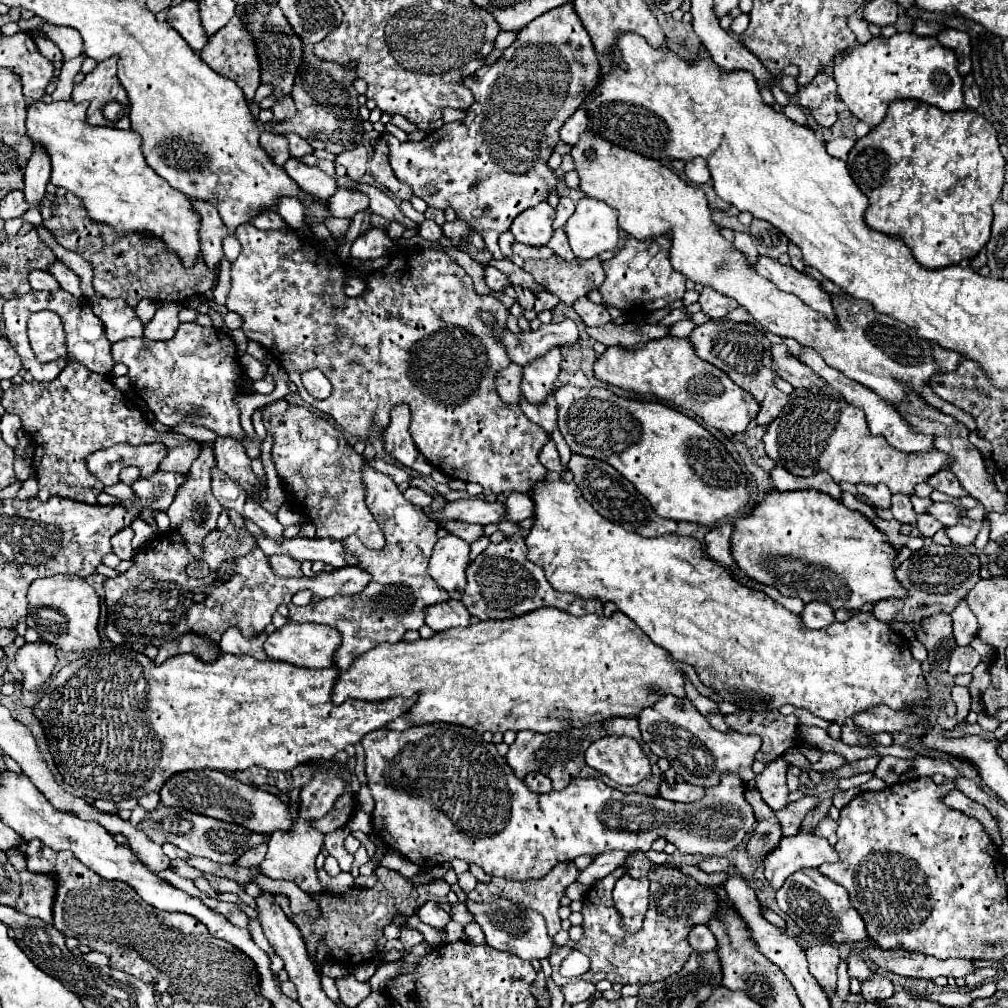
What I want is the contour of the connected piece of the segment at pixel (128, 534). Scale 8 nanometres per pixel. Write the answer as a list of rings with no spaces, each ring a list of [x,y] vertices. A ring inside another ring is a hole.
[[[122,529],[120,533],[116,533],[112,537],[112,553],[118,555],[120,559],[132,559],[132,555],[134,555],[134,549],[130,545],[132,535],[134,535],[132,529]]]

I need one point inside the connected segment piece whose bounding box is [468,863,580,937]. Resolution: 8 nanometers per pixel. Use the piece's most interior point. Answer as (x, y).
(543, 895)

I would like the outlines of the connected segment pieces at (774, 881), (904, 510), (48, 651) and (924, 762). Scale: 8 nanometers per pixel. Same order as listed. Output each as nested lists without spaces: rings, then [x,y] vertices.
[[[798,833],[792,837],[782,837],[778,847],[766,855],[762,861],[764,877],[772,889],[780,889],[786,877],[808,867],[818,869],[822,863],[834,863],[838,859],[834,847],[814,833]]]
[[[902,493],[892,495],[892,507],[890,507],[890,511],[892,511],[892,515],[894,515],[896,521],[900,521],[904,525],[916,525],[918,515],[914,513],[912,503],[910,503],[910,499],[906,495],[902,495]]]
[[[38,639],[36,643],[24,643],[16,651],[16,667],[22,671],[22,685],[28,691],[40,691],[44,681],[52,677],[56,665],[56,649],[46,641]]]
[[[916,757],[914,759],[914,767],[912,767],[914,777],[922,777],[922,775],[934,775],[940,773],[944,777],[960,777],[960,773],[952,767],[950,761],[942,761],[942,759],[930,759],[930,757]]]

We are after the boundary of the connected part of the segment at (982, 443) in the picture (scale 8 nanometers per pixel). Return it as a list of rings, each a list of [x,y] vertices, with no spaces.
[[[970,433],[970,443],[972,443],[984,457],[990,457],[990,453],[992,453],[992,445],[990,445],[990,441],[980,439],[976,433]]]

